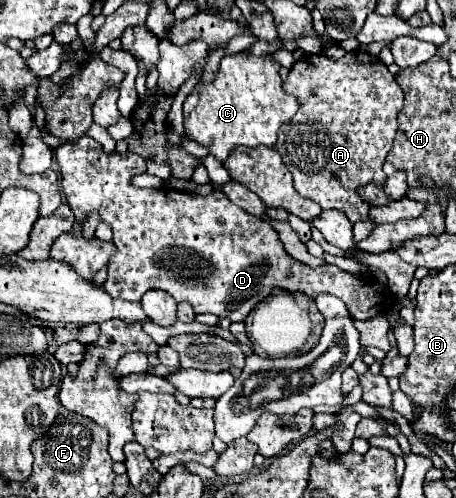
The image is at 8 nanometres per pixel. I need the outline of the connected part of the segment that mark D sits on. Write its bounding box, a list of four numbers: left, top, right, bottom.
[56,136,394,322]

